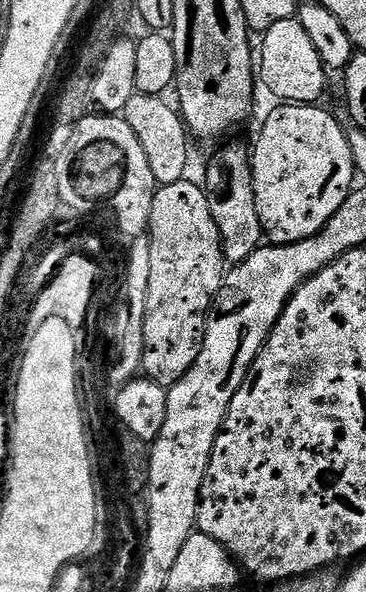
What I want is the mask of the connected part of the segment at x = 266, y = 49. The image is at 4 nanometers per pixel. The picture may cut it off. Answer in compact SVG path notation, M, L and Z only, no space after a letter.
M298 17L277 20L273 28L262 34L261 42L263 47L257 50L257 78L262 89L264 86L273 97L279 98L275 100L283 104L318 103L329 75L321 64L321 56L317 56L313 40L309 40L309 32L305 32Z

